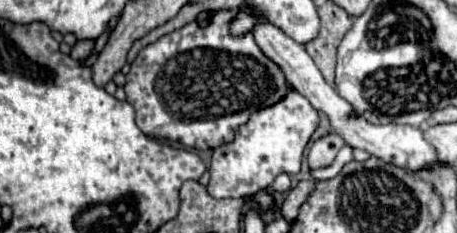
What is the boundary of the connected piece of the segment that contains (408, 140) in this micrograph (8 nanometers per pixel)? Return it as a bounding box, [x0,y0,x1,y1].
[253,21,437,171]

